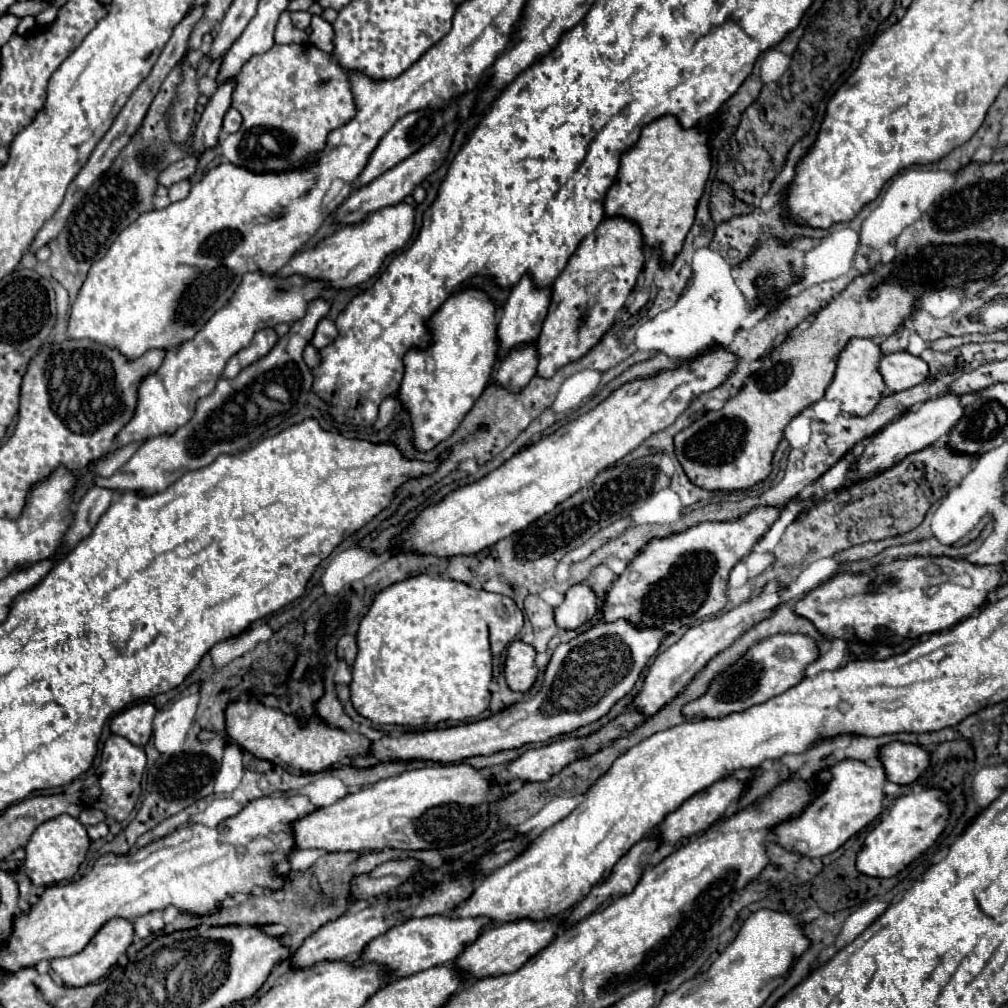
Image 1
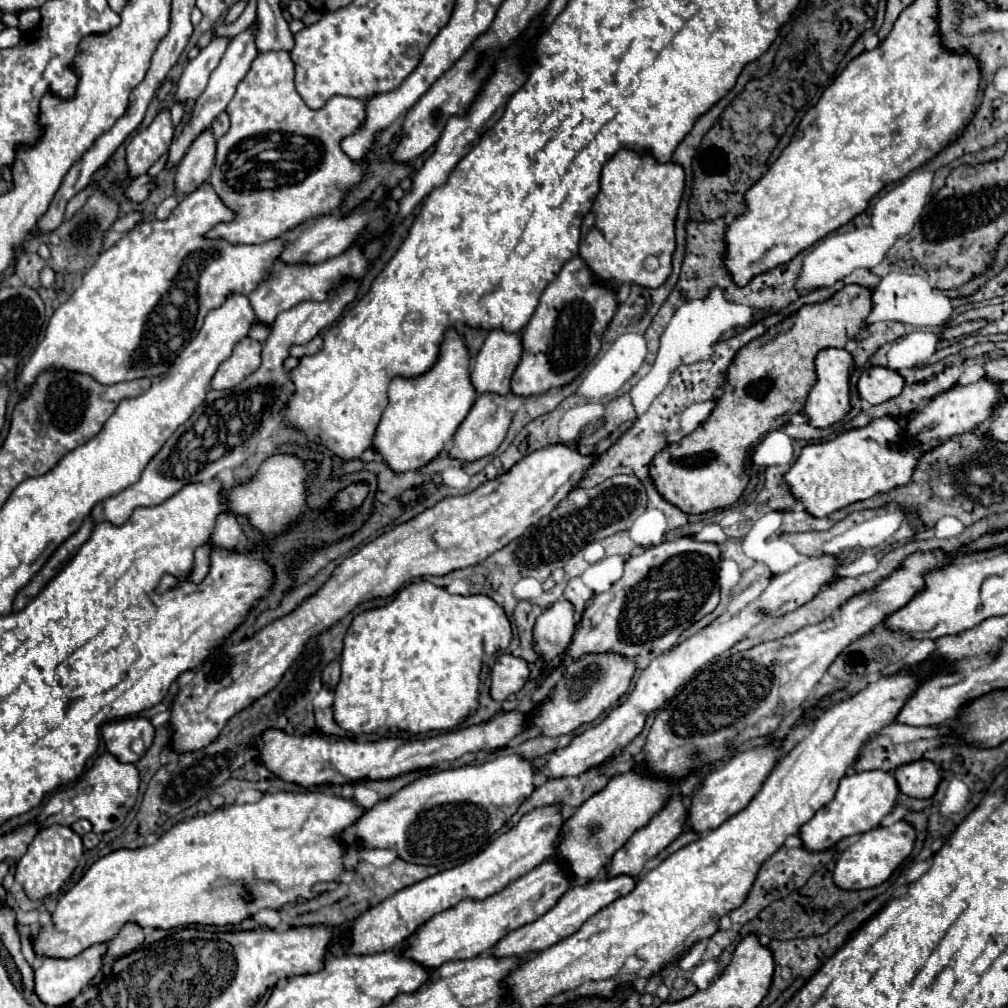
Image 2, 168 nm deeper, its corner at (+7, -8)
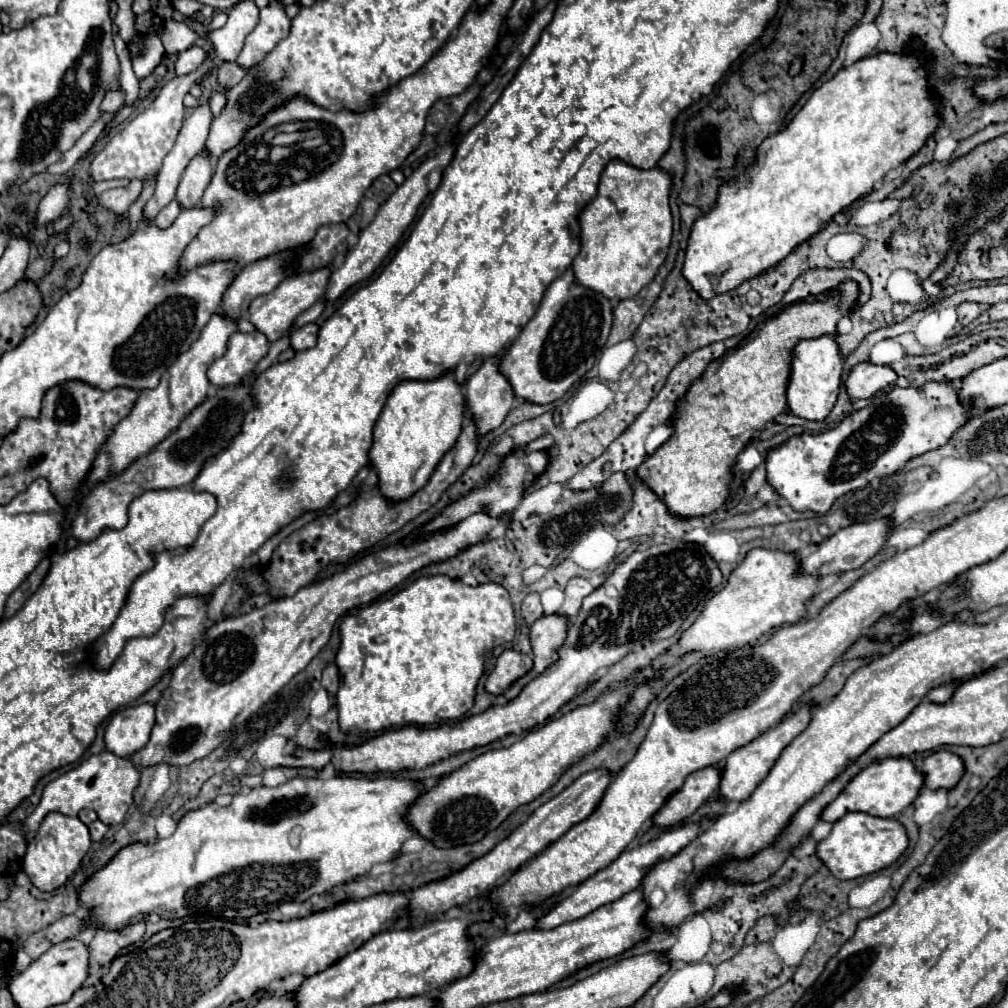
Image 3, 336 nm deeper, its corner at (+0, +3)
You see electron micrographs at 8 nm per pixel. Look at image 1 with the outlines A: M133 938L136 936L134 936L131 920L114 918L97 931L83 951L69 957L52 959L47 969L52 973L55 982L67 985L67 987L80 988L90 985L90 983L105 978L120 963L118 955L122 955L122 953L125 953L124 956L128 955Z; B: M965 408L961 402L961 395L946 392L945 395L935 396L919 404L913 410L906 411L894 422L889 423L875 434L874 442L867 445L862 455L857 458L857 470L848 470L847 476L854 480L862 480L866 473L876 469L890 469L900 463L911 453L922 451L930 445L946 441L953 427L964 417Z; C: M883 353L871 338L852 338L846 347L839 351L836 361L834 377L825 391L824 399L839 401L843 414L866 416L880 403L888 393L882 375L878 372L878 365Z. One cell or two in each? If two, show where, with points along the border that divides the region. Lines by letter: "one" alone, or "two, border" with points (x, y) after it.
A: one
B: one
C: one

